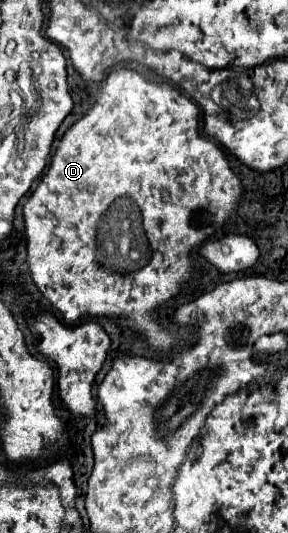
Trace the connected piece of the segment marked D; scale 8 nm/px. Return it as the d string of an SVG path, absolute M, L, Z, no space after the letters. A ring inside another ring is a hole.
M116 69L102 81L96 105L66 131L66 135L62 137L56 153L52 155L52 161L50 161L48 169L42 175L38 187L34 189L34 193L28 197L28 201L24 205L24 223L26 223L26 237L28 237L28 267L30 267L32 279L34 279L36 287L40 289L40 293L50 301L50 305L64 315L64 321L68 325L76 323L82 315L98 315L98 317L108 315L108 317L114 317L114 319L122 317L126 321L126 327L144 335L152 349L168 351L172 345L178 343L180 337L170 333L170 329L166 329L158 323L156 307L180 293L182 283L188 281L190 273L192 273L190 251L196 249L218 227L222 227L228 217L232 217L236 213L240 195L242 195L242 183L232 173L232 169L228 165L228 159L224 157L224 153L220 151L220 147L212 139L208 139L206 135L202 135L198 131L198 107L168 83L150 81L146 75L142 75L134 69ZM132 249L140 251L138 261L136 259L130 261L128 251L132 251ZM122 255L126 255L126 263L122 263L122 265L114 263Z

